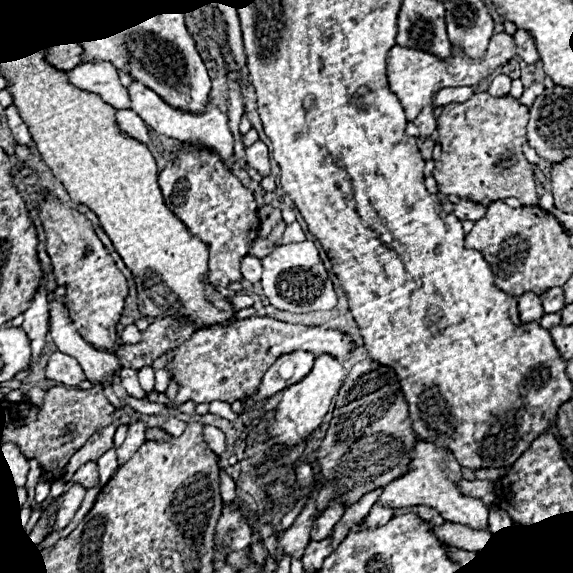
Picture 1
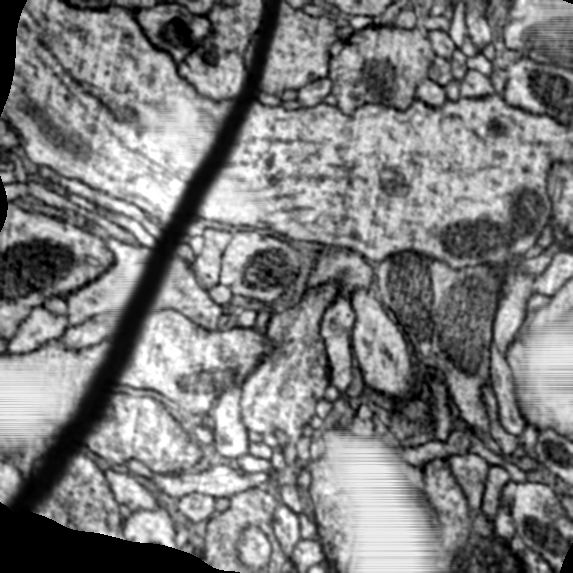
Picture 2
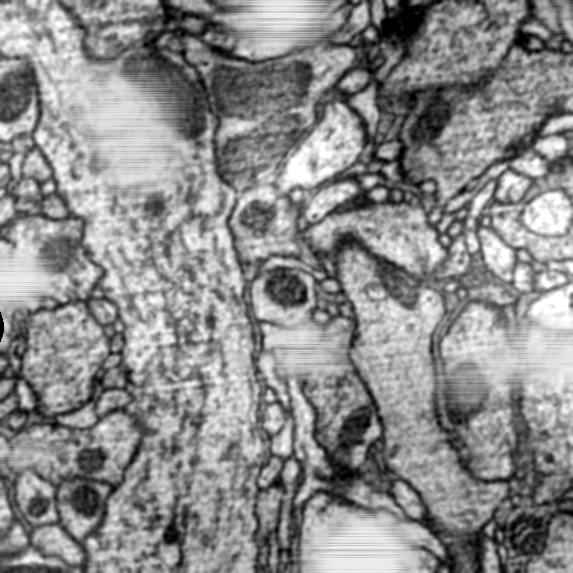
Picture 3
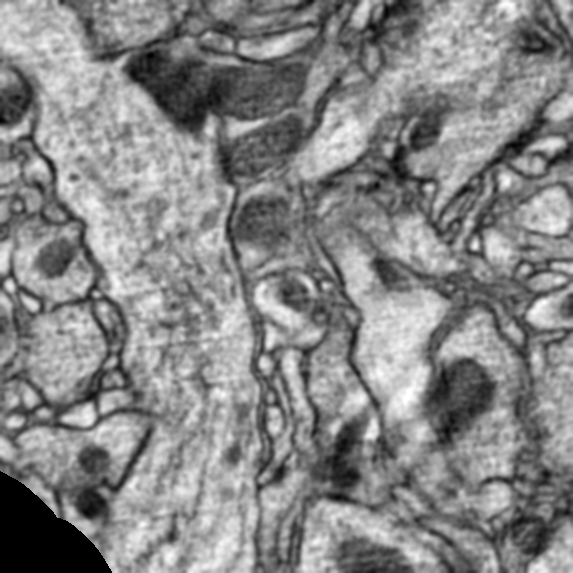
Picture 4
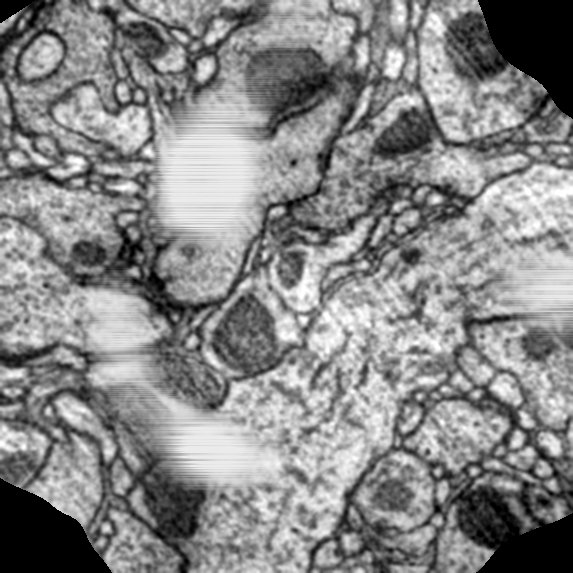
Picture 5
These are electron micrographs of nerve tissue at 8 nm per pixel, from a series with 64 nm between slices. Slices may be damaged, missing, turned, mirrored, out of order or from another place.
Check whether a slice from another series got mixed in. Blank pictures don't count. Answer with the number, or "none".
none

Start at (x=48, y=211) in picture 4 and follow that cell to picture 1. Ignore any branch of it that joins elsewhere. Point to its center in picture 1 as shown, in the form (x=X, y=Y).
(x=529, y=310)

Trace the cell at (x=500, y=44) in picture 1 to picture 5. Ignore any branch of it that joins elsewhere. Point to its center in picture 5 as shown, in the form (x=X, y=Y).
(x=552, y=374)

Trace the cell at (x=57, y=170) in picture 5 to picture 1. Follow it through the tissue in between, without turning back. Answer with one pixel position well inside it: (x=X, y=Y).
(x=101, y=442)

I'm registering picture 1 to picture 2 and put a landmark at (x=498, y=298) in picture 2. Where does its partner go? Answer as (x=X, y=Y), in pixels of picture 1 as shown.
(x=408, y=478)

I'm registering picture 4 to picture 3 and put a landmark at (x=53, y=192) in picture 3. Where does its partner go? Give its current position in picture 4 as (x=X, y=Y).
(x=53, y=192)

